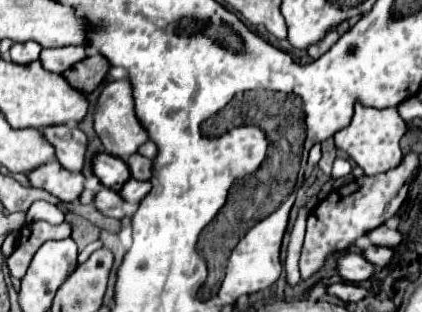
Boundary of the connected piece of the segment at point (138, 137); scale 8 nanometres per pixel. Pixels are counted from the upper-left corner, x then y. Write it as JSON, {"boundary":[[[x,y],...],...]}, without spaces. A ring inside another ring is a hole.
{"boundary":[[[110,80],[104,84],[94,106],[94,130],[104,144],[104,150],[122,160],[128,160],[128,156],[132,156],[140,144],[148,142],[146,130],[140,126],[140,122],[134,116],[132,88],[128,80]]]}

